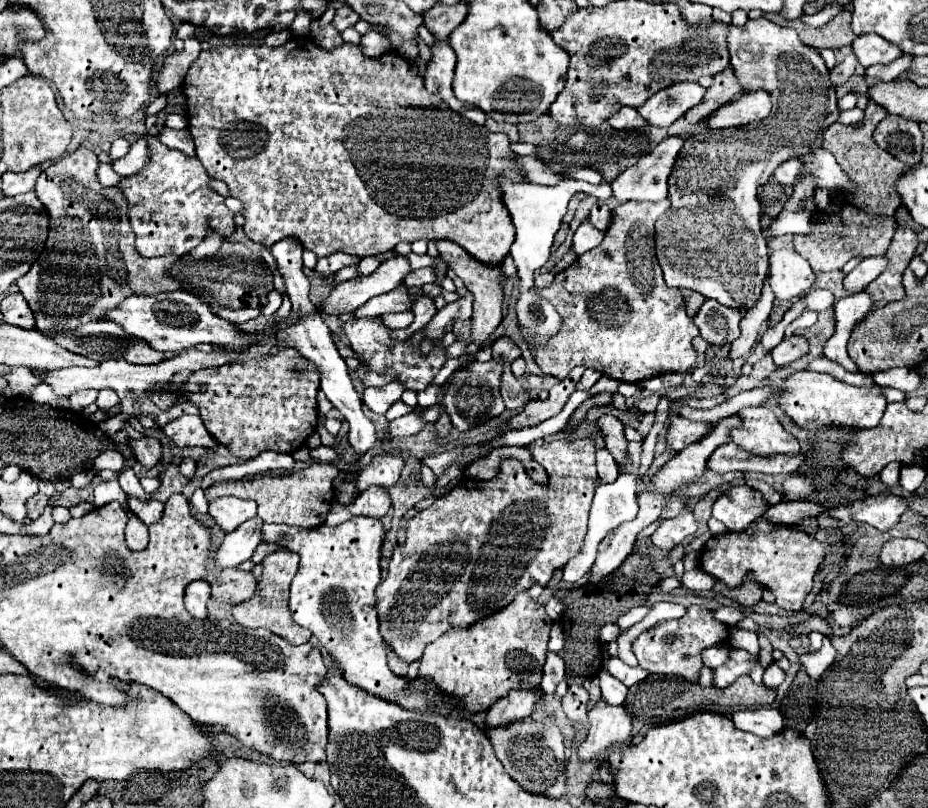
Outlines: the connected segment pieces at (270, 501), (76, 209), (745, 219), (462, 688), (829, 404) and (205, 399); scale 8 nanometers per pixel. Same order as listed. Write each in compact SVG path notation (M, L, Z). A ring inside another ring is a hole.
M312 463L310 467L306 467L298 473L290 473L290 475L282 475L282 477L258 477L258 479L216 483L206 491L206 497L214 499L214 497L222 497L222 495L234 495L238 499L254 499L258 503L258 515L266 523L318 527L324 523L326 513L330 509L332 479L336 475L338 475L338 467L334 463Z
M78 147L74 153L64 155L50 167L42 171L42 175L36 181L36 195L42 201L42 205L48 211L48 217L54 217L54 221L66 221L66 217L78 217L82 221L82 229L86 233L94 233L98 237L98 253L90 257L90 261L66 261L66 257L58 257L58 253L40 253L40 257L34 261L30 271L18 279L18 289L28 301L30 309L34 311L36 319L36 331L50 335L54 329L76 329L78 325L92 323L102 319L102 313L108 313L116 305L120 305L130 295L154 295L164 291L176 291L184 289L186 285L178 285L178 281L170 281L166 277L166 269L174 265L174 261L184 261L186 257L158 257L158 259L144 259L134 249L134 231L128 221L128 205L122 197L122 191L118 187L104 187L98 183L98 169L100 161L98 155L88 147Z
M766 17L748 19L744 27L736 27L732 23L726 27L730 63L734 65L744 91L766 89L772 95L772 105L786 105L786 111L778 111L776 107L766 121L742 125L738 129L706 129L684 141L682 153L668 177L672 209L656 221L656 257L666 285L678 289L688 287L702 293L706 299L716 299L718 303L744 313L758 301L762 281L768 271L768 247L760 225L762 215L758 187L772 177L774 169L782 165L782 161L788 161L790 157L798 159L810 153L812 143L820 143L824 129L838 121L840 109L828 67L814 49L806 47L798 39L794 29L780 27Z
M522 589L514 597L514 601L506 605L506 609L500 609L498 613L492 613L490 617L476 621L474 625L468 625L468 629L450 629L450 633L438 637L432 645L428 645L422 655L420 677L432 679L444 693L456 697L454 703L460 711L470 711L470 713L486 711L510 689L526 687L526 685L540 687L550 627L552 627L552 619L546 615L544 605L536 605L536 601L528 595L528 589L526 591Z
M798 371L792 373L780 385L780 397L776 401L786 415L790 415L800 427L824 429L824 427L856 427L856 429L870 429L876 427L882 419L886 409L886 399L878 393L878 389L858 389L844 385L842 381L826 375L826 373L812 373L812 371Z
M284 349L270 359L246 359L236 361L224 367L210 367L198 373L192 373L184 385L184 391L198 405L200 417L206 429L238 459L254 459L262 451L276 453L294 453L302 445L306 445L308 437L316 429L316 391L320 387L320 375L316 369L308 369L304 373L294 373L290 359L300 357L294 349Z

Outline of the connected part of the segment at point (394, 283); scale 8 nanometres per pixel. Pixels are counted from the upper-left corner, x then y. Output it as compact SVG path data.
M408 257L386 259L372 275L338 283L320 309L324 313L352 313L368 299L404 285L408 273L412 273Z

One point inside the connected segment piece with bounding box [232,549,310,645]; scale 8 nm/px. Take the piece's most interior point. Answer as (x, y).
(268, 608)

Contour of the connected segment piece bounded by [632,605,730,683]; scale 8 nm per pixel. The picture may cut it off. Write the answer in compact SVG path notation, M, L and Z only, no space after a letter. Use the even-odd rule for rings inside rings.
M690 605L680 619L668 619L660 621L654 627L640 633L640 637L634 641L632 649L638 659L638 665L646 669L648 673L656 675L676 675L684 677L692 683L698 681L702 663L702 649L712 645L722 645L730 637L730 629L726 623L714 619L714 609L706 605Z

